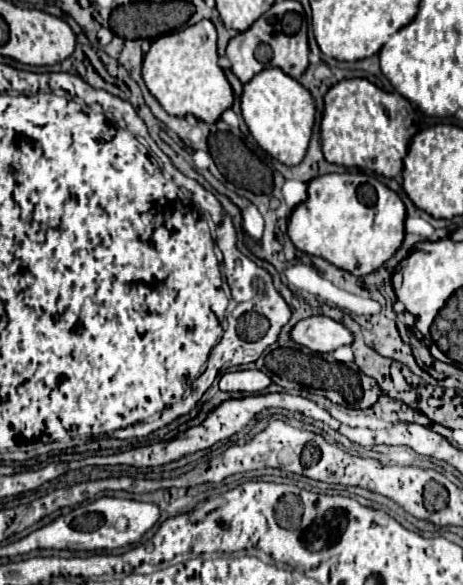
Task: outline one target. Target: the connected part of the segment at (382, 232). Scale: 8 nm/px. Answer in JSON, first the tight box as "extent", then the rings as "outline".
{"extent":[288,173,406,277],"outline":[[[326,173],[326,175],[318,175],[312,181],[308,181],[306,201],[296,205],[296,209],[292,211],[290,221],[288,221],[288,235],[290,235],[292,243],[300,251],[304,251],[308,255],[322,257],[322,259],[330,261],[332,265],[336,265],[356,277],[368,275],[368,273],[376,271],[378,267],[382,267],[396,253],[396,249],[400,247],[400,243],[404,239],[406,209],[404,209],[404,203],[400,201],[400,197],[374,177],[372,177],[374,197],[370,199],[370,205],[360,203],[358,187],[362,183],[366,183],[368,179],[370,177],[366,173]]]}

